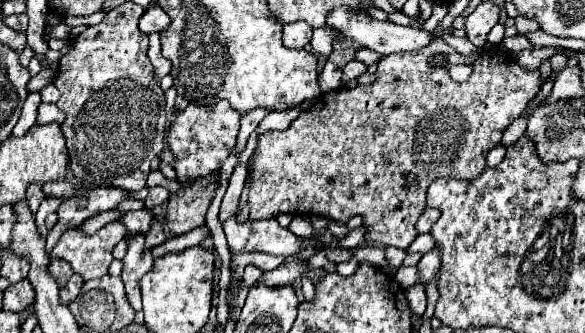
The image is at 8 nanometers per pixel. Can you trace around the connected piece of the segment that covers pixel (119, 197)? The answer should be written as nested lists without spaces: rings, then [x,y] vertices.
[[[78,186],[74,192],[74,198],[68,198],[58,208],[58,224],[46,237],[46,253],[50,254],[64,230],[80,226],[84,220],[92,218],[98,212],[116,208],[124,200],[124,194],[126,194],[124,190],[112,190],[112,188],[100,188],[100,186],[98,188]]]

